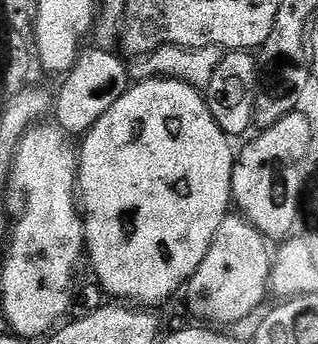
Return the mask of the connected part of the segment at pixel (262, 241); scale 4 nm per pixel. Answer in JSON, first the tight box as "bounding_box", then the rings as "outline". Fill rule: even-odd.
{"bounding_box":[184,214,271,326],"outline":[[[227,214],[216,229],[216,238],[212,238],[208,254],[204,254],[204,262],[200,262],[196,274],[192,274],[190,283],[184,288],[186,304],[198,319],[195,321],[210,326],[226,326],[222,324],[238,324],[248,319],[261,306],[266,292],[268,296],[271,267],[271,241],[242,215]]]}

